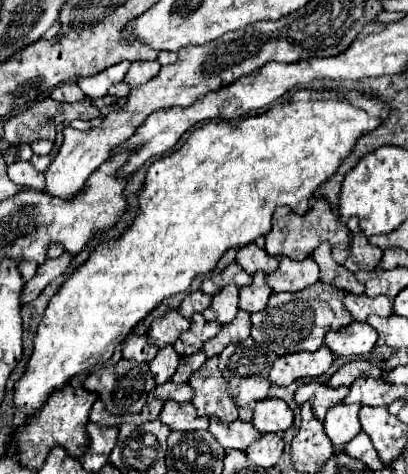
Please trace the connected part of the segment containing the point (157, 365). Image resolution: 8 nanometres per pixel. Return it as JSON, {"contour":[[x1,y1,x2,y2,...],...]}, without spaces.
{"contour":[[172,346,158,350,156,358,150,362,150,374,156,380,156,384,168,382,172,378,172,374,176,372,178,362,180,362,180,356,176,354,176,350]]}

